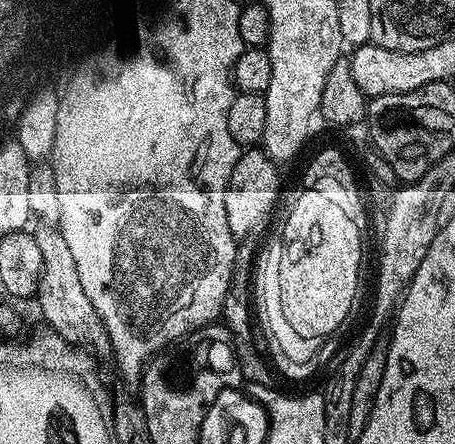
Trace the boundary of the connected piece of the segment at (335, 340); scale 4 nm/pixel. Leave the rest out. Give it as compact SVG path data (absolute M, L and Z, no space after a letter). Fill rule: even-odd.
M283 234L276 236L272 249L263 253L258 264L258 271L254 276L254 288L260 291L260 316L265 320L264 332L268 335L268 350L271 363L275 371L282 377L289 376L292 380L304 380L312 376L336 351L340 348L340 339L345 339L343 326L345 320L340 320L336 328L328 328L328 332L316 332L305 334L299 332L291 322L288 322L288 312L284 312L284 283L282 273L284 272L284 256L288 256L289 240ZM271 354L272 356L271 356Z

